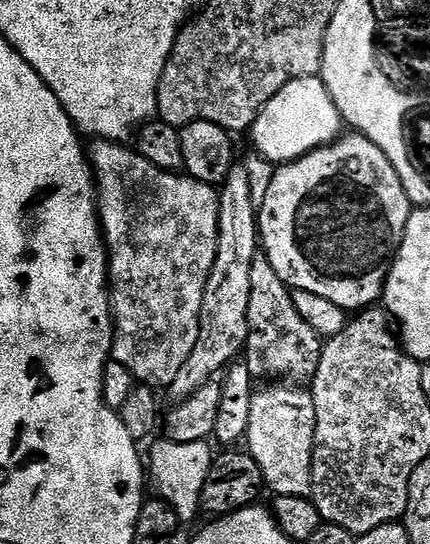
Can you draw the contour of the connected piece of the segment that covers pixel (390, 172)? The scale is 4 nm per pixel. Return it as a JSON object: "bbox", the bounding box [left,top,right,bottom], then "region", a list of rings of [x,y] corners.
{"bbox":[258,131,414,311],"region":[[[348,131],[337,137],[332,144],[310,151],[296,161],[281,164],[277,169],[280,170],[269,179],[268,186],[264,189],[264,198],[259,198],[258,201],[258,241],[262,251],[270,259],[270,264],[274,266],[274,271],[278,271],[278,275],[288,284],[289,289],[301,289],[314,295],[322,295],[322,299],[330,299],[330,303],[338,303],[338,307],[343,309],[363,311],[375,306],[383,298],[384,283],[392,269],[392,259],[400,249],[408,217],[414,208],[406,195],[406,187],[402,187],[398,171],[394,171],[394,163],[390,163],[390,159],[386,159],[386,155],[382,155],[382,150],[374,147],[374,143],[370,143],[368,137]]]}

